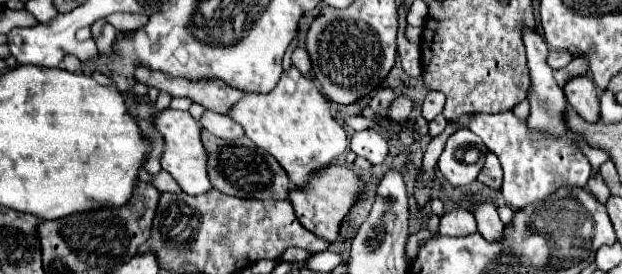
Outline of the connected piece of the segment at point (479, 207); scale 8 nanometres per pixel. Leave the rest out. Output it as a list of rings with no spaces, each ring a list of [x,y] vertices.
[[[478,201],[472,205],[472,215],[476,217],[476,225],[478,225],[478,233],[488,239],[488,241],[496,241],[502,237],[504,233],[504,223],[498,217],[498,211],[492,203],[488,201]]]

